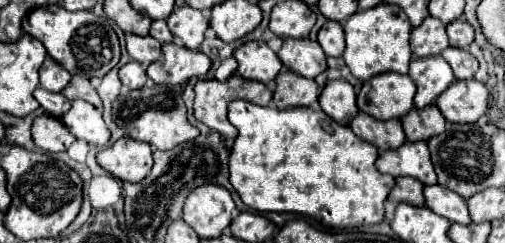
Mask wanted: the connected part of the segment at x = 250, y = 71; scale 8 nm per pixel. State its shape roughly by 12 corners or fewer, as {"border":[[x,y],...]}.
{"border":[[264,41],[234,51],[238,75],[270,85],[282,61]]}

